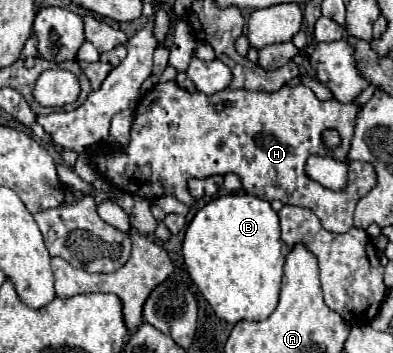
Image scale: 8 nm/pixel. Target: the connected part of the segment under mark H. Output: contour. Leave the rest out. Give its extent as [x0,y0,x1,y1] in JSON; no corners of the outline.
[92,81,376,233]

